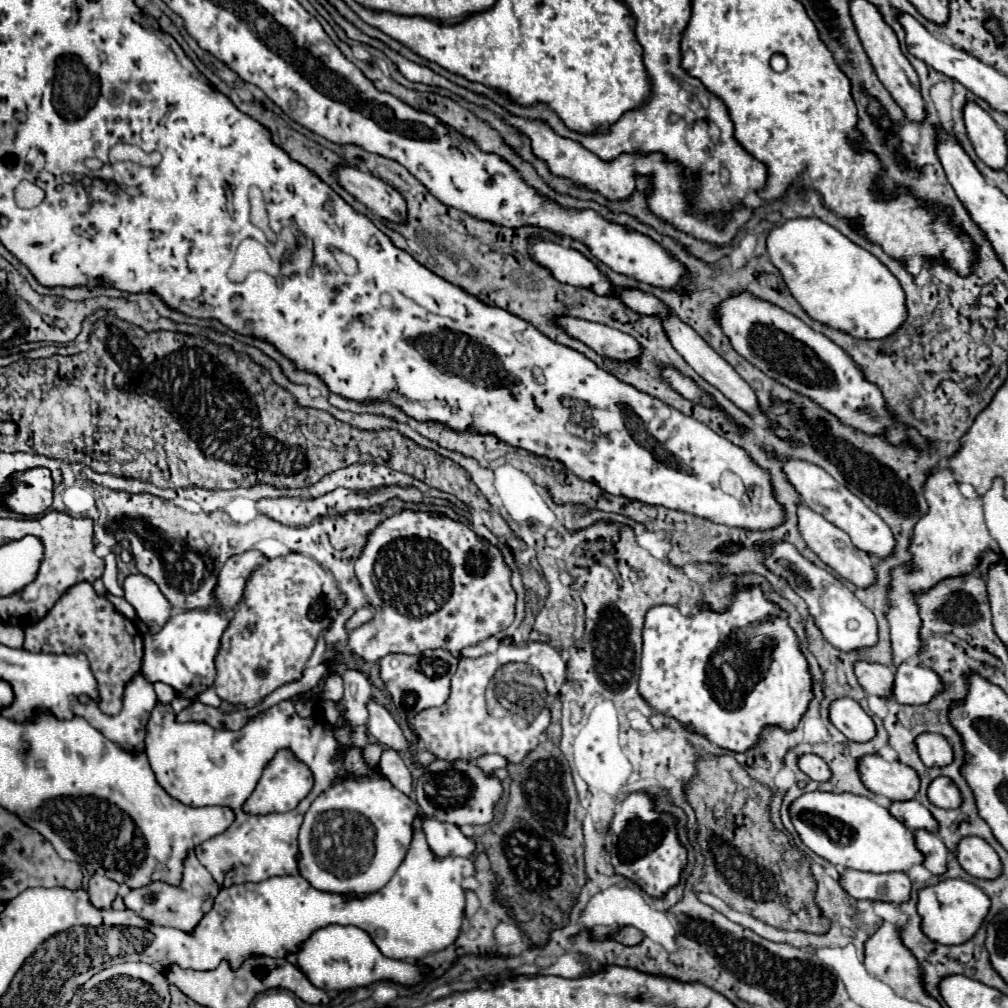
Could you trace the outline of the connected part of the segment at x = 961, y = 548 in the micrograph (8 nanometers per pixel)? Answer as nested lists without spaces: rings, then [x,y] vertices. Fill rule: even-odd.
[[[922,490],[924,498],[928,502],[928,512],[918,520],[918,526],[914,526],[912,542],[908,546],[908,552],[912,554],[912,560],[906,564],[900,564],[890,570],[890,584],[888,584],[888,612],[886,620],[890,624],[890,642],[892,642],[892,662],[898,666],[906,658],[912,658],[920,652],[920,618],[918,608],[914,604],[914,594],[928,590],[936,582],[940,582],[946,576],[958,576],[974,572],[982,552],[992,542],[986,524],[984,524],[984,512],[980,498],[968,500],[960,492],[954,492],[954,506],[952,502],[952,490],[934,492],[934,490]]]

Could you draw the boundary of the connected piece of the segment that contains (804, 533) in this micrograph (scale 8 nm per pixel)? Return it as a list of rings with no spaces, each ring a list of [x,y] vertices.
[[[798,500],[798,532],[804,538],[804,542],[808,544],[808,548],[820,556],[820,560],[830,566],[834,572],[838,572],[842,578],[854,582],[860,588],[866,588],[874,582],[874,562],[866,552],[860,552],[852,540],[848,540],[848,534],[842,532],[840,528],[836,528],[834,524],[830,524],[828,520],[824,520],[820,514],[816,514],[812,508],[808,508],[802,500]]]

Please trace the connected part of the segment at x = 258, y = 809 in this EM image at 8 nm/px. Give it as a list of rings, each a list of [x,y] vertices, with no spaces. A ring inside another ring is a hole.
[[[282,749],[268,763],[264,770],[256,790],[252,796],[244,802],[244,812],[248,814],[270,814],[270,812],[286,812],[298,806],[302,798],[306,798],[310,792],[310,770],[306,764],[300,764],[288,749]]]

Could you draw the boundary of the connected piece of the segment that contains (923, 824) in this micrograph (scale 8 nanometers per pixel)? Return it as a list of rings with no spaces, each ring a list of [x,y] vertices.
[[[902,800],[902,802],[890,802],[888,812],[892,812],[892,816],[896,820],[900,820],[906,828],[910,830],[930,830],[936,832],[936,820],[934,816],[918,802],[918,800]]]

